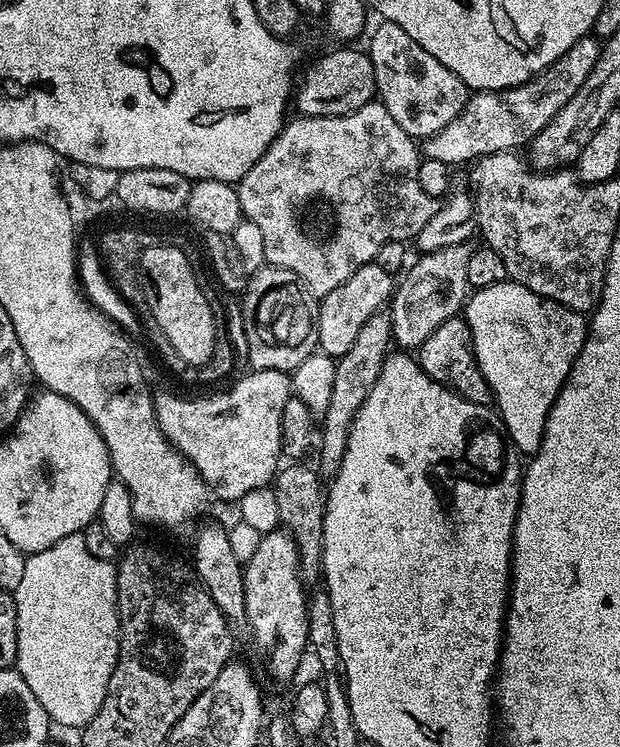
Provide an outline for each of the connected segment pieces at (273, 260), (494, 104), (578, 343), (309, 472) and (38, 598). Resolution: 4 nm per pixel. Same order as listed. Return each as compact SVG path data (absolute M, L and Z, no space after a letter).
M373 102L362 106L362 110L354 110L354 114L342 114L341 116L297 115L295 119L289 119L285 123L283 130L276 136L276 141L266 150L266 154L262 154L262 158L258 158L258 162L254 162L254 166L250 166L248 173L239 180L236 193L244 211L243 219L255 222L260 228L262 239L266 245L267 263L271 267L285 268L298 274L298 278L313 297L323 298L330 290L342 286L342 282L346 282L350 278L350 274L354 274L354 270L358 270L363 264L373 263L378 250L382 250L382 246L386 242L395 240L408 242L415 238L426 222L434 217L438 204L433 196L426 194L418 186L416 175L420 169L421 157L418 155L417 141L410 134L406 134L406 130L402 130L398 126L398 122L394 122L394 118L390 118L390 110L386 110L384 104Z
M595 35L581 36L578 42L560 60L556 60L545 72L501 92L476 92L469 95L466 106L438 134L427 137L422 144L425 157L434 162L446 162L450 166L467 165L481 156L495 152L510 152L531 145L543 128L578 94L578 86L586 82L594 62L600 57L601 41Z
M509 279L494 286L475 289L462 309L462 319L470 326L476 361L490 386L495 411L500 413L500 420L513 446L521 454L536 452L544 437L550 410L582 346L588 340L589 321L581 313L567 308L565 304L534 294L534 290Z
M304 462L285 463L274 477L274 489L278 500L280 523L291 536L296 537L296 545L300 551L300 578L305 585L316 586L321 583L324 571L324 501L326 496L322 491L322 484L320 488L322 480L317 469L312 466L307 468L306 465L307 463Z
M75 532L25 559L22 582L18 582L14 595L18 614L18 658L14 668L33 690L53 725L82 730L94 714L98 714L110 686L110 674L114 674L114 666L120 657L116 564L94 558L94 554L86 550L83 535Z

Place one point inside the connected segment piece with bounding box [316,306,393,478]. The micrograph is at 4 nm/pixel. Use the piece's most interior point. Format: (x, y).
(356, 371)

